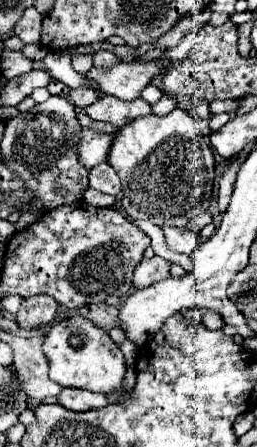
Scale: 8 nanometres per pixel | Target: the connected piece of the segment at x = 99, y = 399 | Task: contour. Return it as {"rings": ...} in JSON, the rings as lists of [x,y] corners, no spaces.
{"rings":[[[62,389],[58,395],[58,405],[70,411],[88,411],[88,409],[100,409],[108,405],[108,397],[102,393],[82,391],[82,389]]]}

